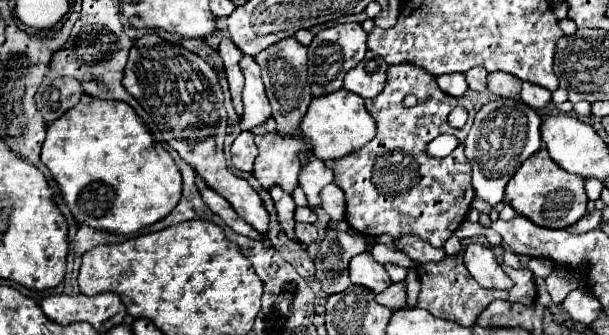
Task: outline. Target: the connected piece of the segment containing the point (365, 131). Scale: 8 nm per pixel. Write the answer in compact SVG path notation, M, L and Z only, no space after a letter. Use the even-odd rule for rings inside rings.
M338 89L328 95L314 97L306 117L300 123L300 129L306 137L314 141L314 153L320 159L338 159L348 153L354 153L354 149L366 145L376 133L374 119L366 111L364 99L346 89Z

